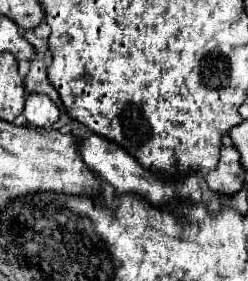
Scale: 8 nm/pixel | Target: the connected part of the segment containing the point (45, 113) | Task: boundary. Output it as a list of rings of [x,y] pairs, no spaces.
[[[30,94],[26,98],[26,106],[24,106],[22,114],[30,124],[46,126],[46,128],[50,128],[60,116],[56,104],[44,94]]]

